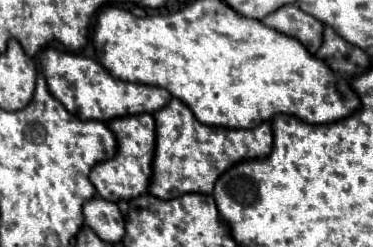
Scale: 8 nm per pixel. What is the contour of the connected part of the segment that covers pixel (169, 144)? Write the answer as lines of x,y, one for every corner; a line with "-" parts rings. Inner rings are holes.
171,99
163,109
153,113
155,117
155,153
153,173
149,181
149,195
157,199
175,199
185,193
213,193
215,181
221,173
245,159
261,159
271,153
273,131
269,123
261,123
253,129
225,129
209,127
195,119
195,115
179,99

